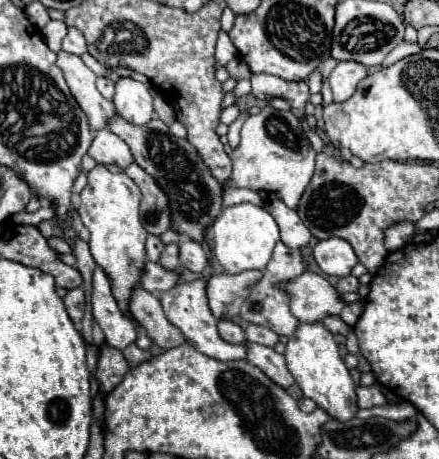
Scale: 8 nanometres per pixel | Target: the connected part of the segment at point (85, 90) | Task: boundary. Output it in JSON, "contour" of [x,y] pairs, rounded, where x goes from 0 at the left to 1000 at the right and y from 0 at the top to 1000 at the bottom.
{"contour":[[[134,113],[130,118],[130,139],[139,139],[139,153],[148,157],[148,174],[162,192],[162,205],[189,235],[189,244],[203,257],[203,275],[212,283],[235,283],[244,279],[244,266],[267,248],[262,227],[235,214],[216,187],[221,161],[207,157],[180,122]]]}

